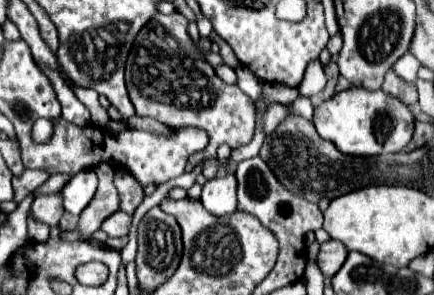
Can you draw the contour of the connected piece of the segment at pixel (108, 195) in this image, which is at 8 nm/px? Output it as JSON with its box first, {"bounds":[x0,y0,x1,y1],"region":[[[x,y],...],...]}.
{"bounds":[63,162,119,240],"region":[[[103,162],[103,164],[97,164],[93,170],[99,176],[97,194],[93,196],[91,204],[81,212],[79,232],[63,234],[67,240],[87,240],[87,236],[91,236],[95,230],[99,230],[99,226],[103,224],[105,218],[109,218],[113,212],[119,210],[119,194],[113,184],[115,168],[111,164]]]}

